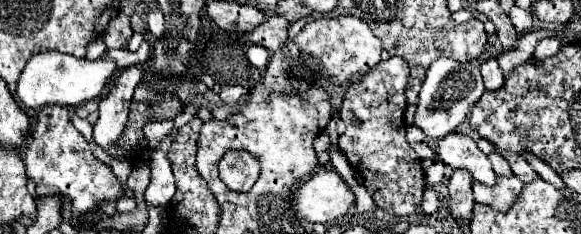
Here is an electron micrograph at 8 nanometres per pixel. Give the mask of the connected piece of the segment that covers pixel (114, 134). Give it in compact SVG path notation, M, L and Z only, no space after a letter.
M142 64L128 66L118 74L110 94L100 102L100 118L94 124L96 144L102 146L110 156L120 158L120 160L124 160L128 156L128 150L114 146L114 142L120 138L120 134L126 126L130 100L132 100L136 84L142 80L142 74L144 74Z

